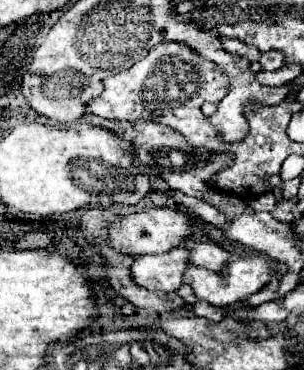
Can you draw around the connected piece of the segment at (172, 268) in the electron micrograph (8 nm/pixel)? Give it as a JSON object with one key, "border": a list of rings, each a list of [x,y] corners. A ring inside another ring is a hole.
{"border":[[[175,248],[159,256],[139,256],[133,262],[131,272],[135,276],[135,282],[143,288],[175,292],[183,284],[183,272],[189,264],[189,250]]]}

